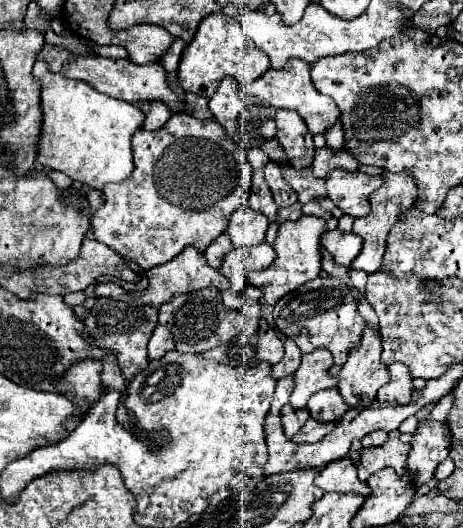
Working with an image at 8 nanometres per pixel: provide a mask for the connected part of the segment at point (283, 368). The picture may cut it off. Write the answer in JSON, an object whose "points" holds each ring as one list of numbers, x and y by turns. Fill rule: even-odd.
{"points":[[284,339,284,357,280,363,272,365,272,377,274,379,280,379,280,377,286,377,290,373,294,373,300,365,300,349,296,349,296,345,292,345,292,341]]}

